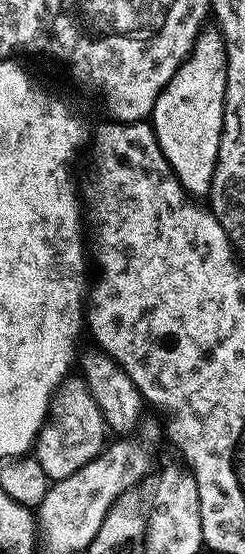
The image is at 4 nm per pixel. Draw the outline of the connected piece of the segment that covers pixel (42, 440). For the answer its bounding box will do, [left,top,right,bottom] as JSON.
[32,374,108,482]

